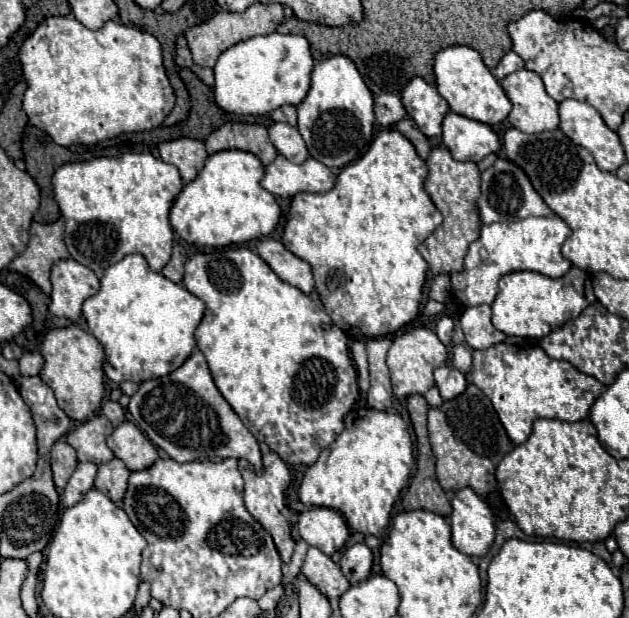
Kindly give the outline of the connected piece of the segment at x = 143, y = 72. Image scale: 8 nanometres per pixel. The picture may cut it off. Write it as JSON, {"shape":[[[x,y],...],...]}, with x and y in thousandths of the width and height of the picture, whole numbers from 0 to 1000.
{"shape":[[[76,28],[32,76],[35,118],[45,144],[35,157],[35,176],[48,202],[76,215],[89,235],[118,231],[146,235],[191,215],[216,215],[248,209],[277,173],[277,150],[258,108],[258,79],[245,57],[226,53],[184,34],[165,37],[162,47],[143,50],[118,28]]]}

